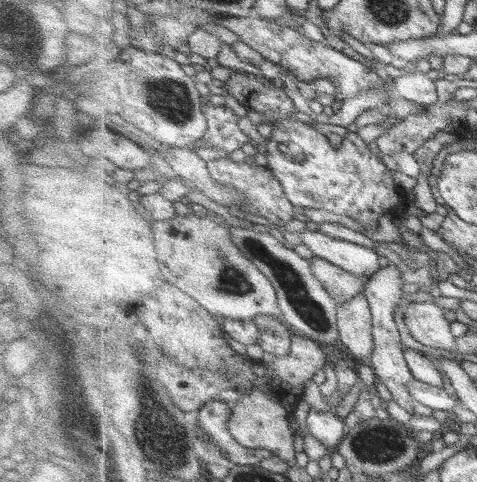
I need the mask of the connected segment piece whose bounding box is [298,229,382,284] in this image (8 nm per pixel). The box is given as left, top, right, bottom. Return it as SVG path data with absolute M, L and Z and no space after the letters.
M306 229L298 234L302 243L306 244L314 255L364 278L366 284L374 275L382 271L380 254L374 248L336 239L321 231Z

